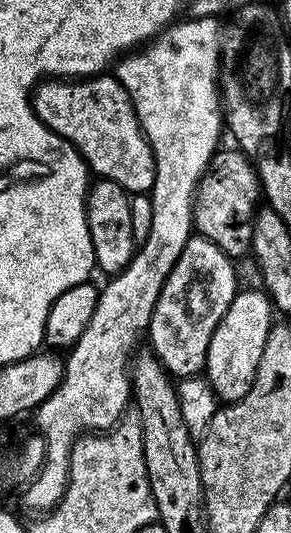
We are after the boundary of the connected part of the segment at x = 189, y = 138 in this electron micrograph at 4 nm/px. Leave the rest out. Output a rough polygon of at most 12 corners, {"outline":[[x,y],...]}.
{"outline":[[220,23],[116,61],[156,159],[150,234],[34,410],[52,511],[72,446],[129,411],[130,361],[221,147]]}

